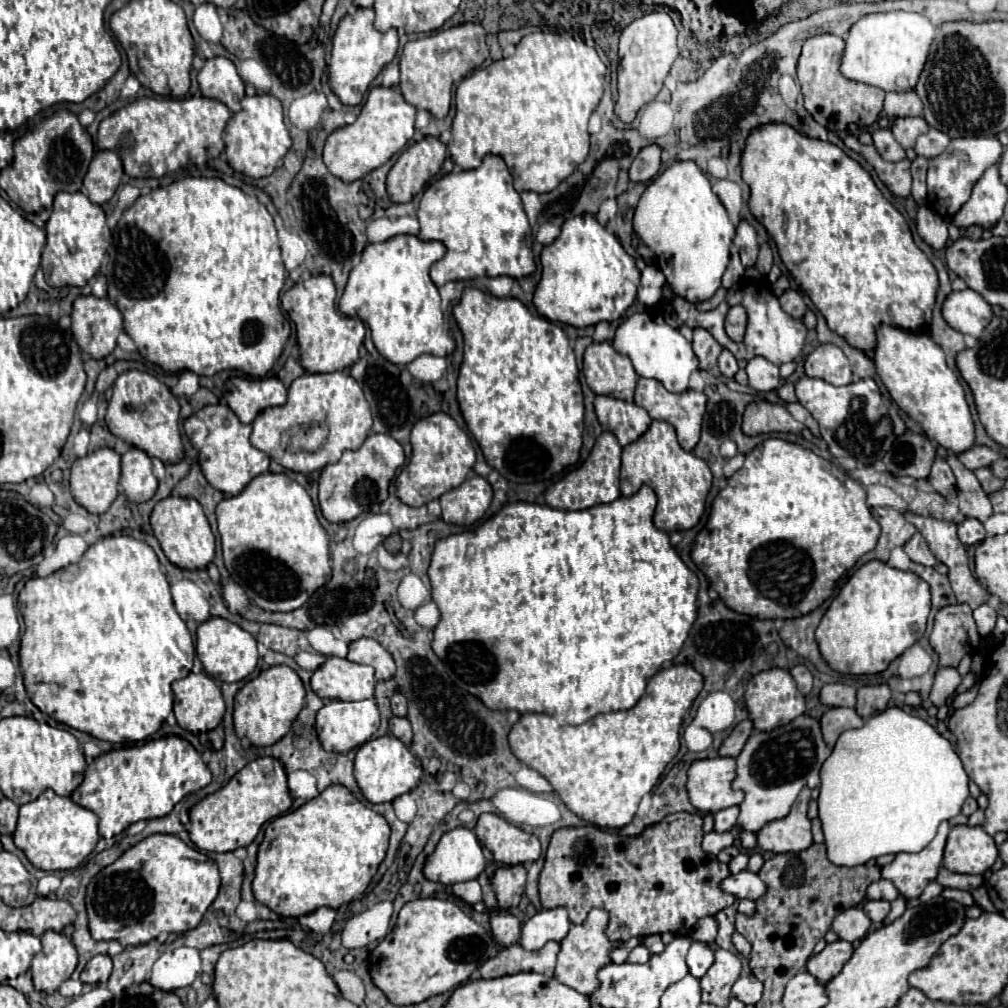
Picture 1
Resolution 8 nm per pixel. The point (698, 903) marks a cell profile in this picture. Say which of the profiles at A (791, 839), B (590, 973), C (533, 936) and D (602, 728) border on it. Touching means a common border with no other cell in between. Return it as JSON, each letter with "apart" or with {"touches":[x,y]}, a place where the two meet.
{"A":"apart","B":{"touches":[606,924]},"C":{"touches":[562,907]},"D":{"touches":[597,826]}}

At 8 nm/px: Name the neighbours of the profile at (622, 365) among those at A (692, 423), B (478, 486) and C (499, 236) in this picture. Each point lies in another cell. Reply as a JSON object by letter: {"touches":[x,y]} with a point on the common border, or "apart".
{"A":{"touches":[634,389]},"B":"apart","C":"apart"}

